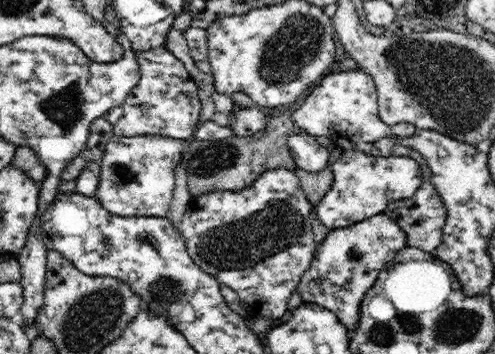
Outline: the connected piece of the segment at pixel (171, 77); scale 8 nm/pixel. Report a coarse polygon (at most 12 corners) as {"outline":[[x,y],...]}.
{"outline":[[167,45],[136,53],[141,76],[116,136],[192,139],[198,84]]}

